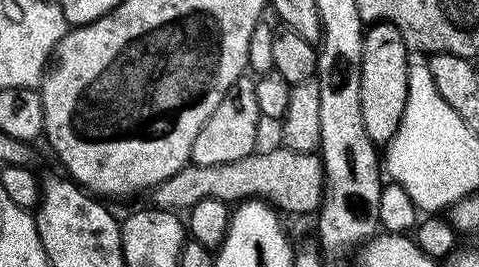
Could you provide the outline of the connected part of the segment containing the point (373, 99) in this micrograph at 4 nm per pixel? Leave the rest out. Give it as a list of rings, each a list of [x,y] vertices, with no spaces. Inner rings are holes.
[[[370,23],[364,29],[364,33],[361,63],[363,127],[367,130],[367,138],[371,138],[373,144],[385,146],[391,138],[395,138],[399,130],[399,122],[403,120],[403,110],[407,106],[411,49],[401,39],[399,30],[390,24]]]

